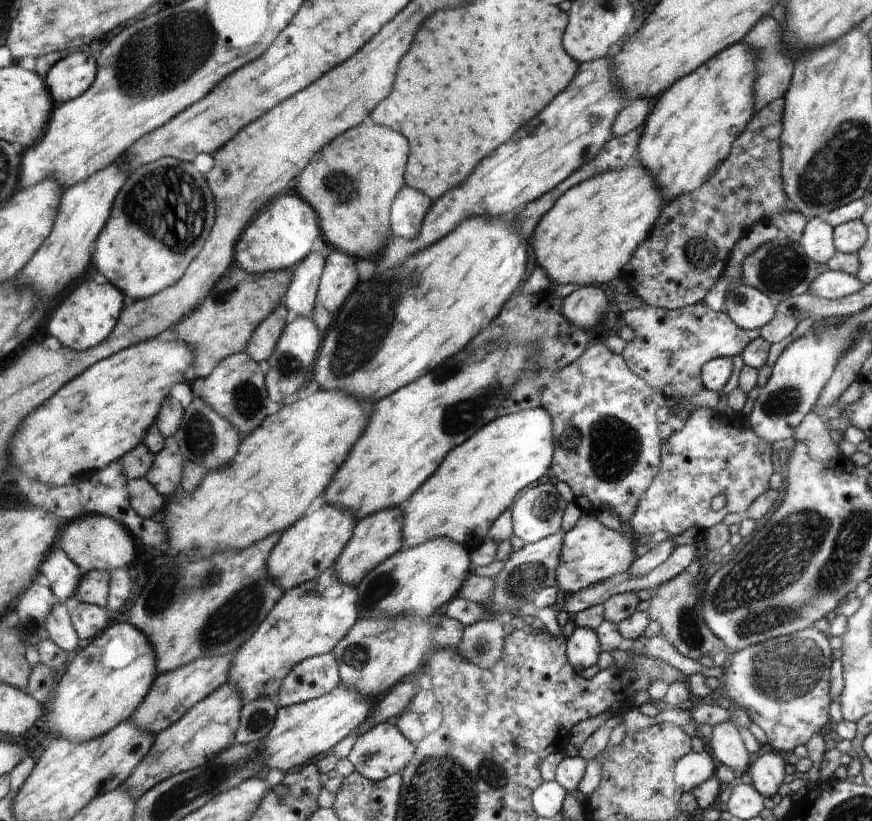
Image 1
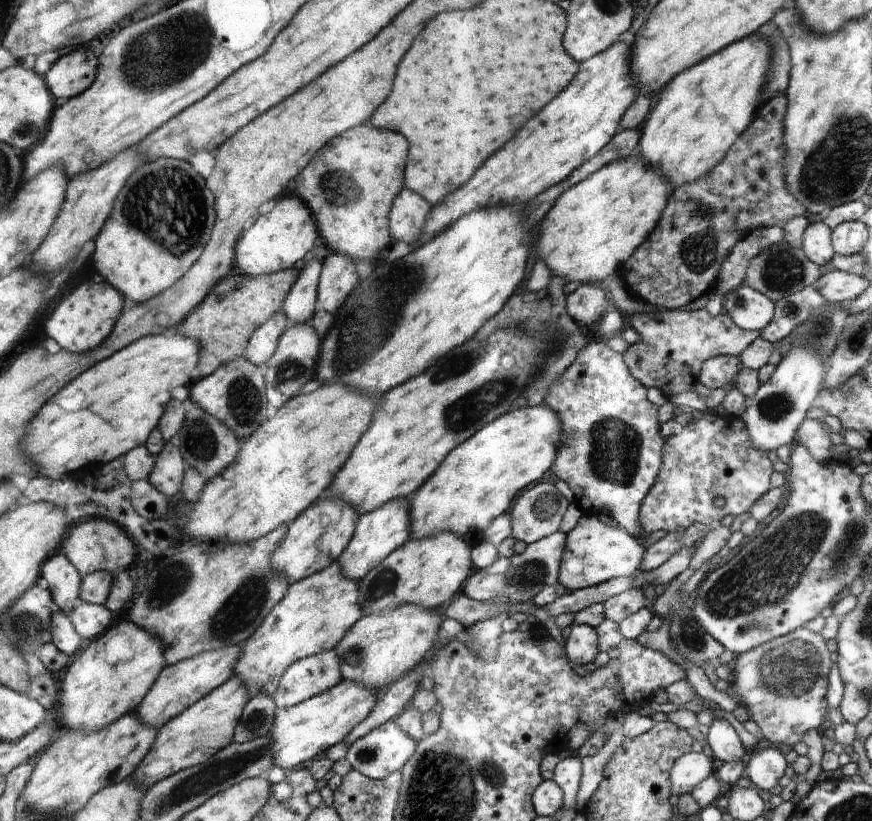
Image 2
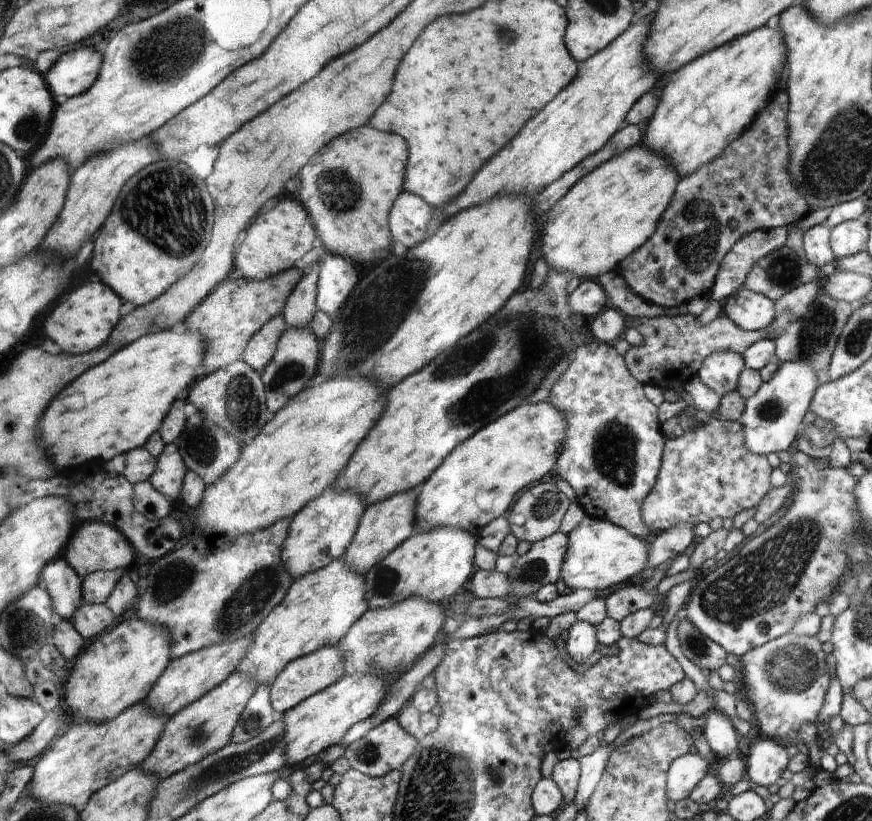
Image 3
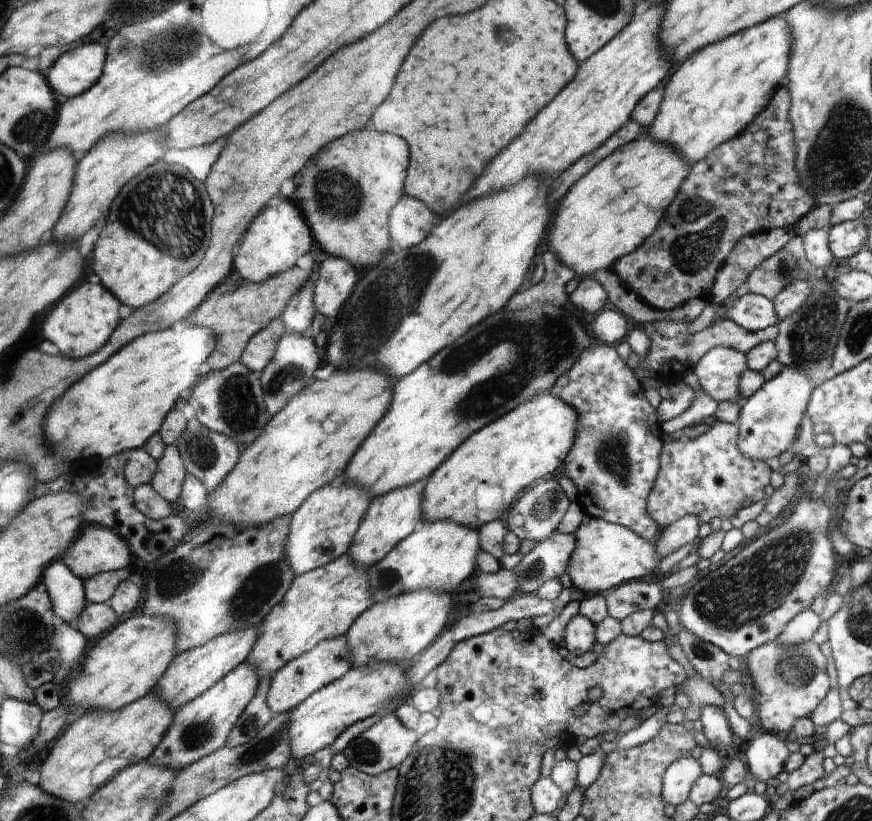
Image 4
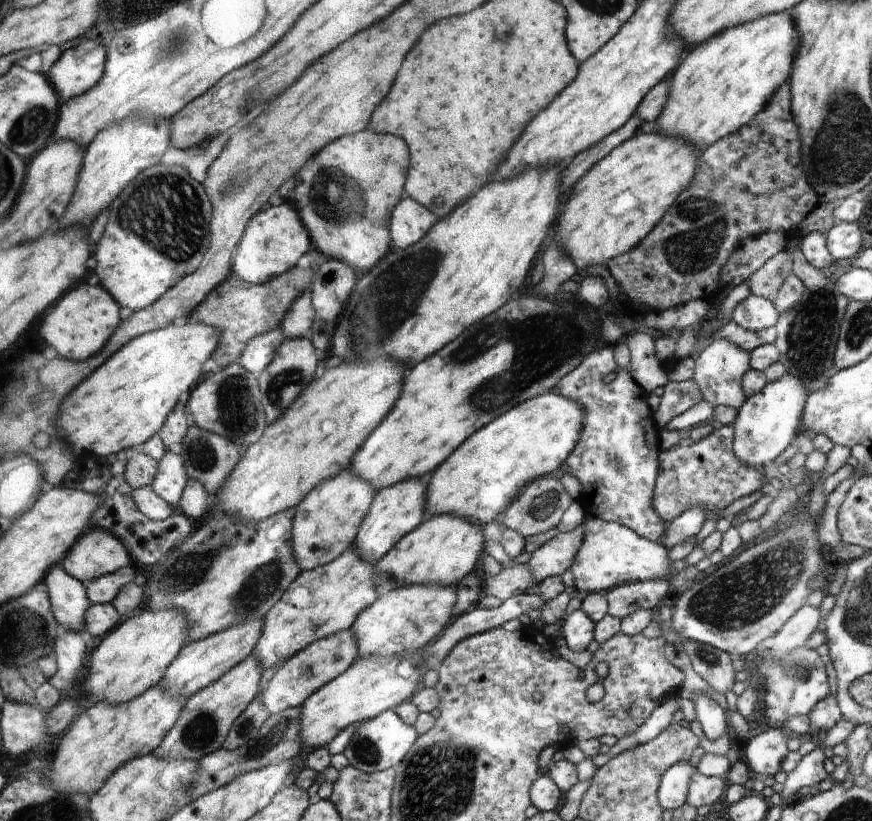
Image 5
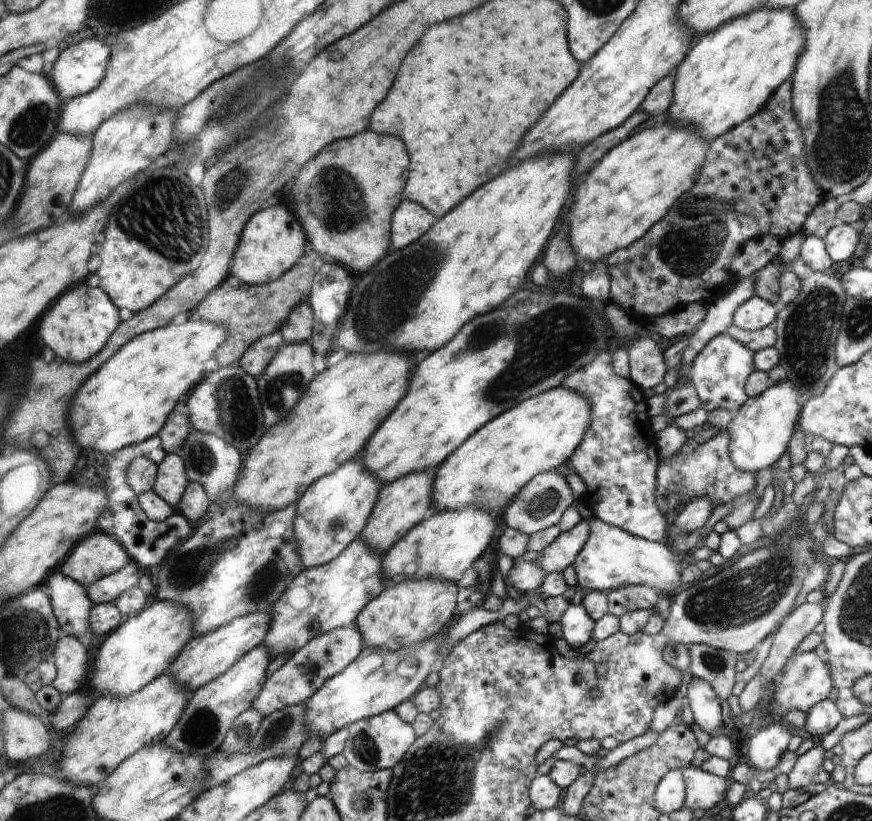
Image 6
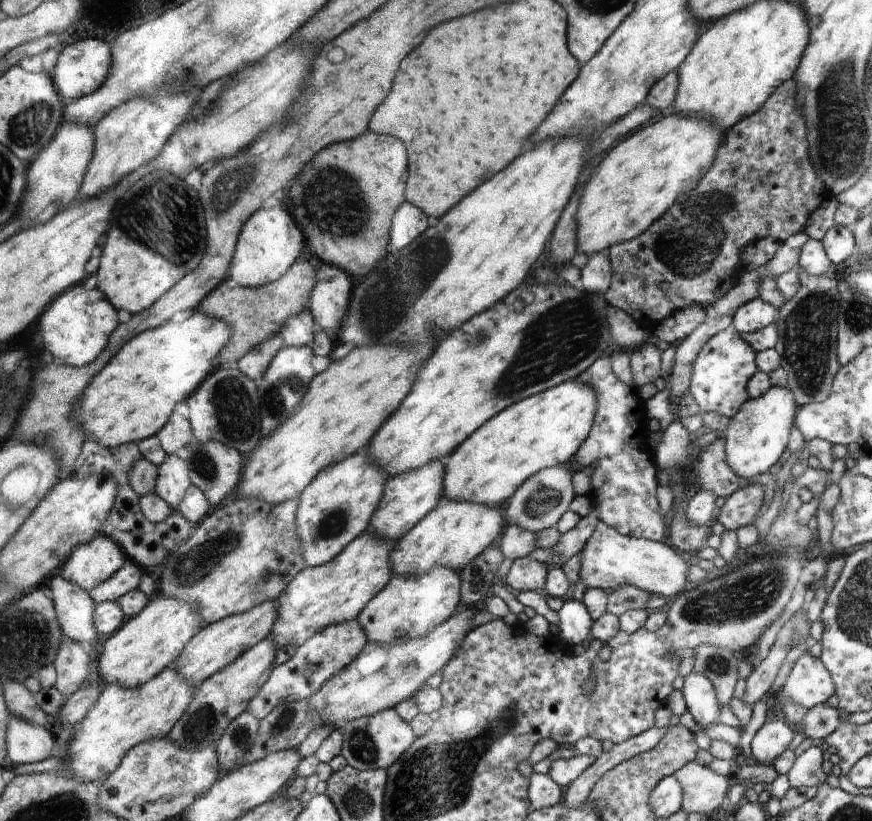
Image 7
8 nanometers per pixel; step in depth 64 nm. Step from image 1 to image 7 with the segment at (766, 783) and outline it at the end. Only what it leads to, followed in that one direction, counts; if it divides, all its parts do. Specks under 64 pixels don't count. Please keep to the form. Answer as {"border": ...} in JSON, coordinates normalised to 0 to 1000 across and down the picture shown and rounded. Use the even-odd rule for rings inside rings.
{"border":[[[899,876],[881,877],[862,901],[864,923],[869,931],[885,932],[885,928],[905,911],[911,895],[911,890]]]}

